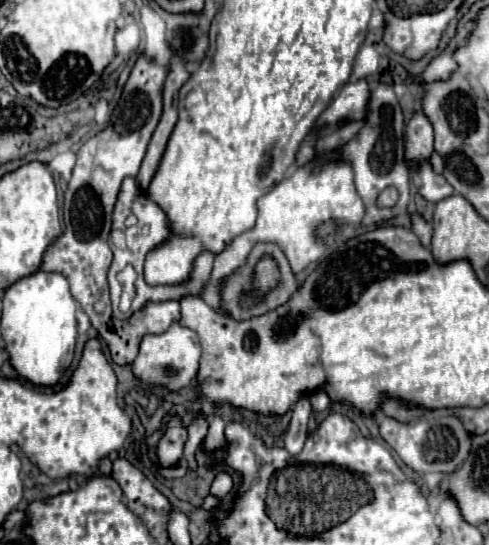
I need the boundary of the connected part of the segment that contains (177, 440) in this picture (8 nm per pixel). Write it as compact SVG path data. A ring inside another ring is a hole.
M172 417L170 423L168 423L168 429L166 429L166 433L160 439L158 449L156 449L156 455L158 455L160 465L164 465L164 467L176 465L180 461L180 457L182 457L186 439L188 439L188 433L182 427L180 419L178 417Z

